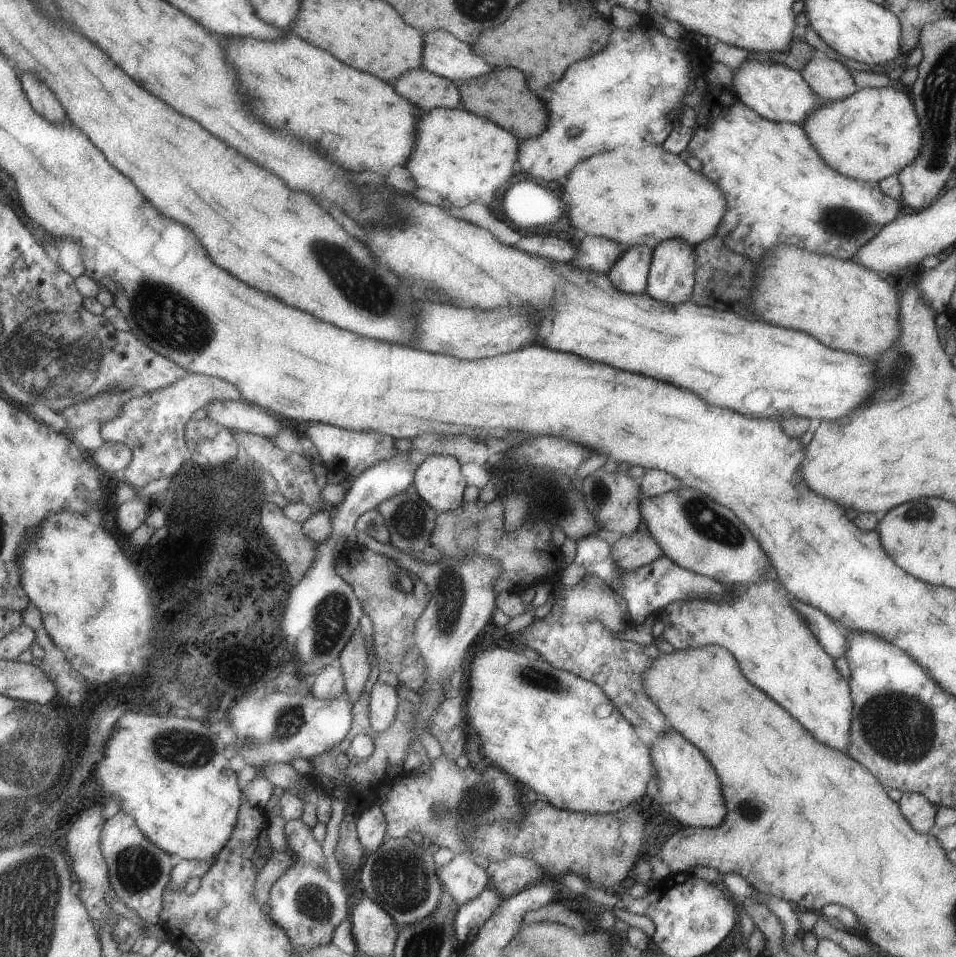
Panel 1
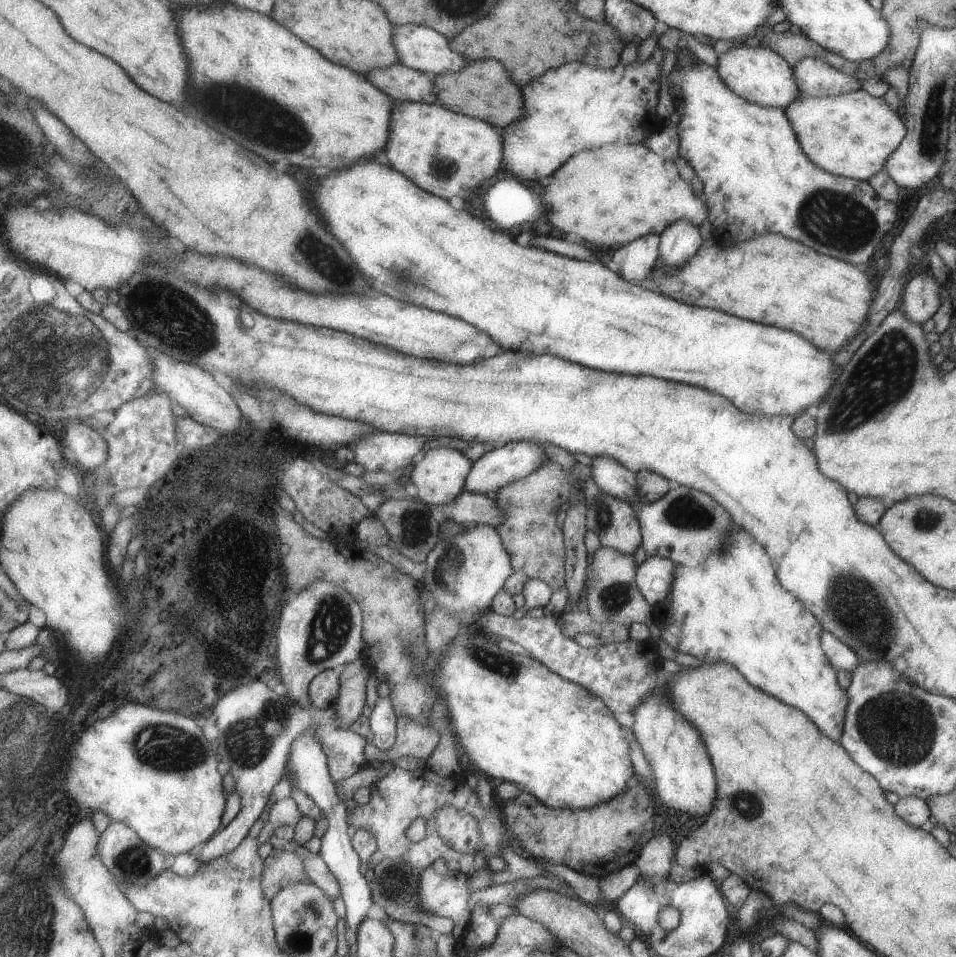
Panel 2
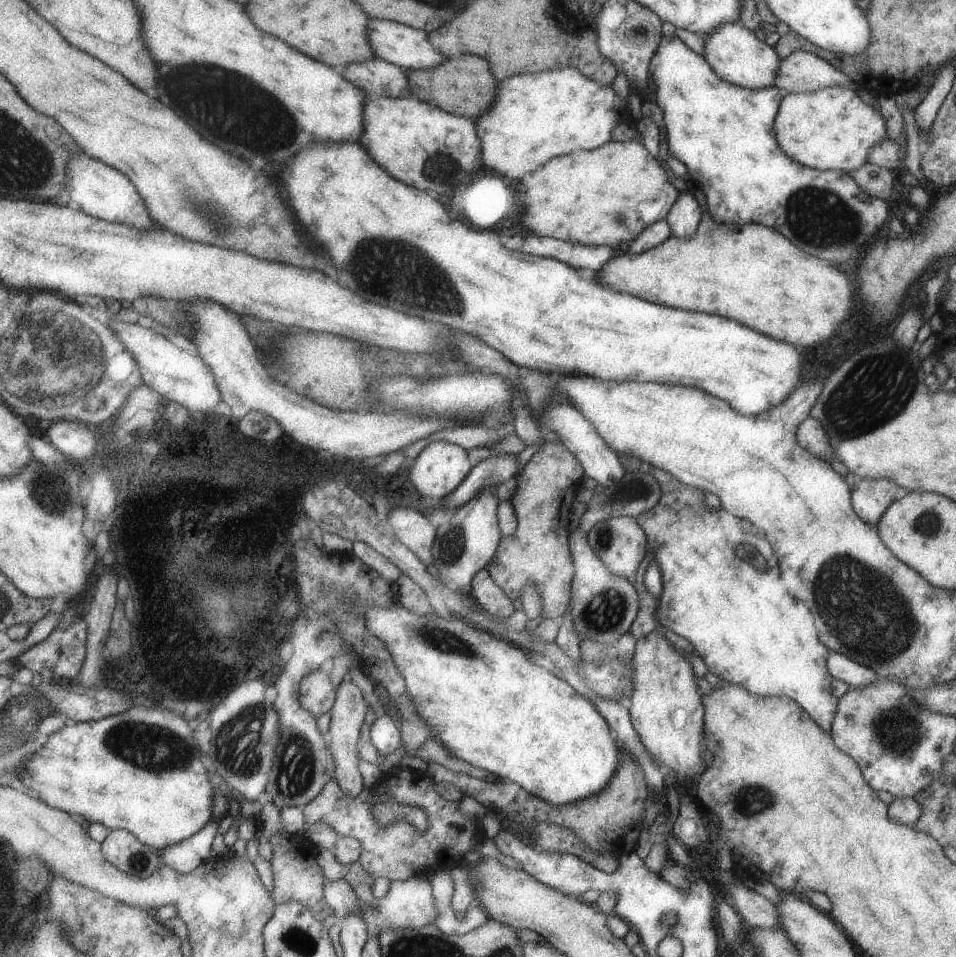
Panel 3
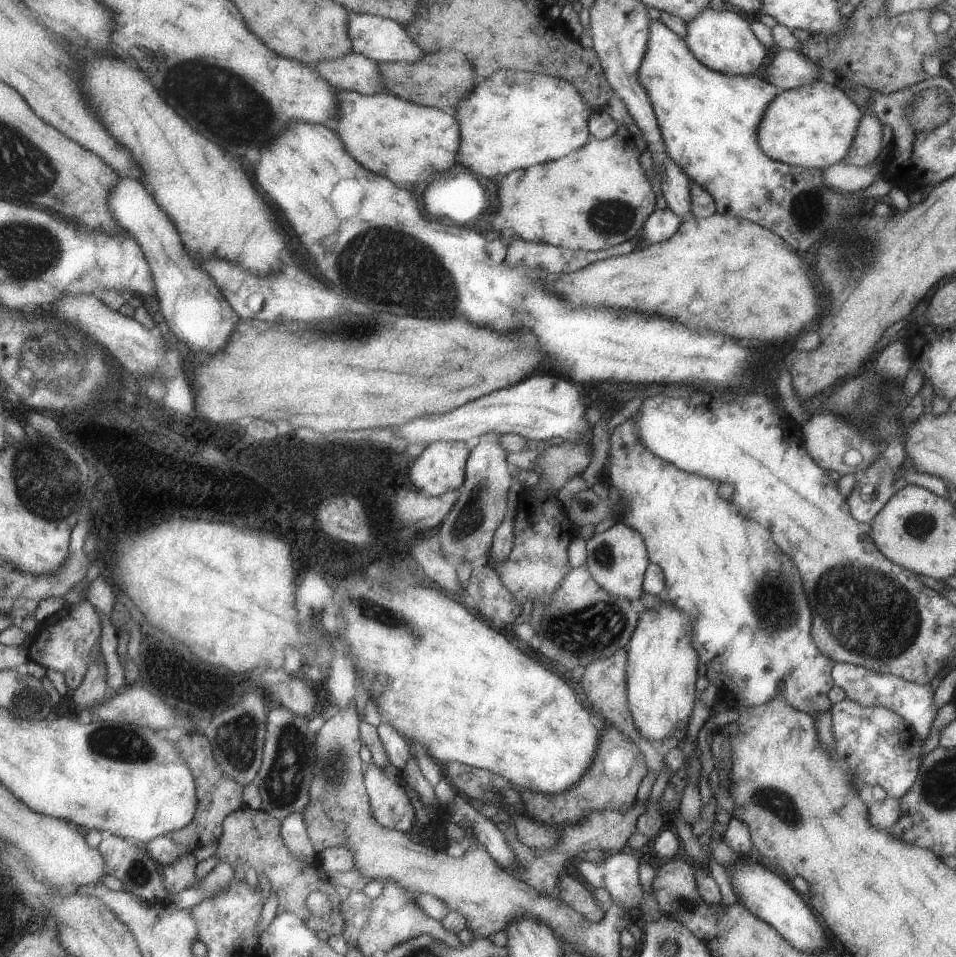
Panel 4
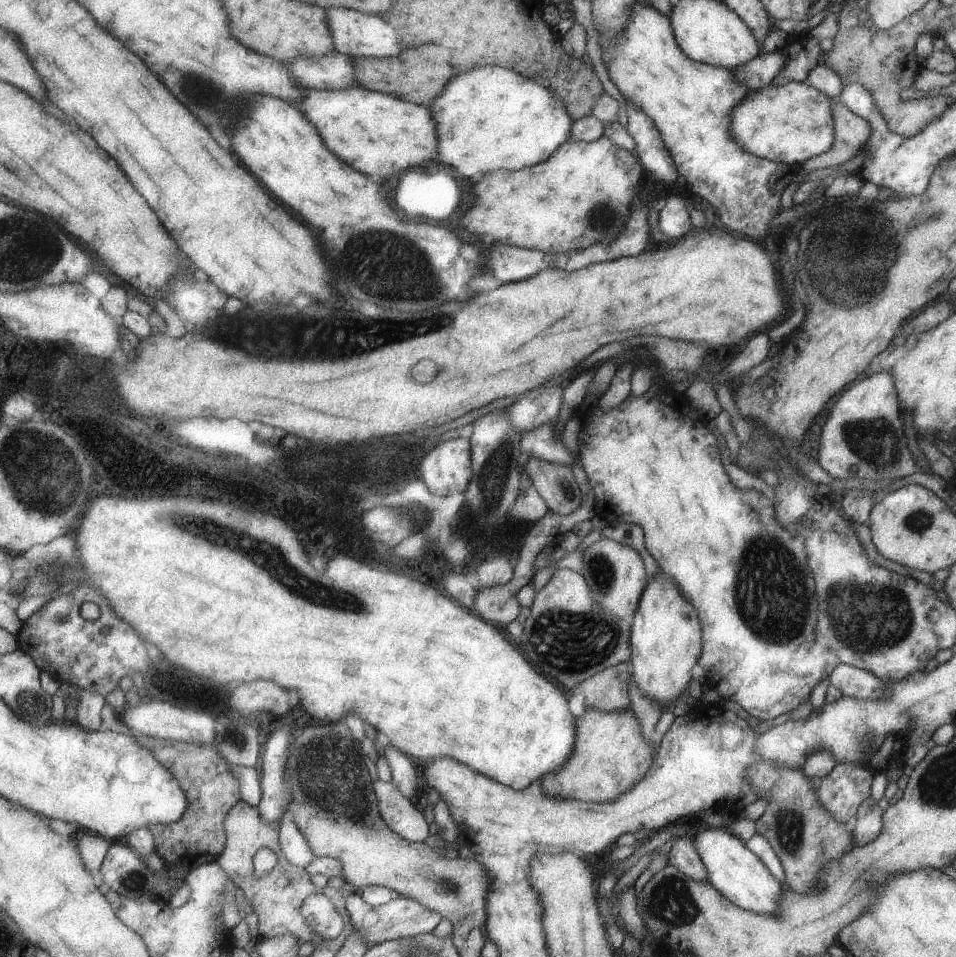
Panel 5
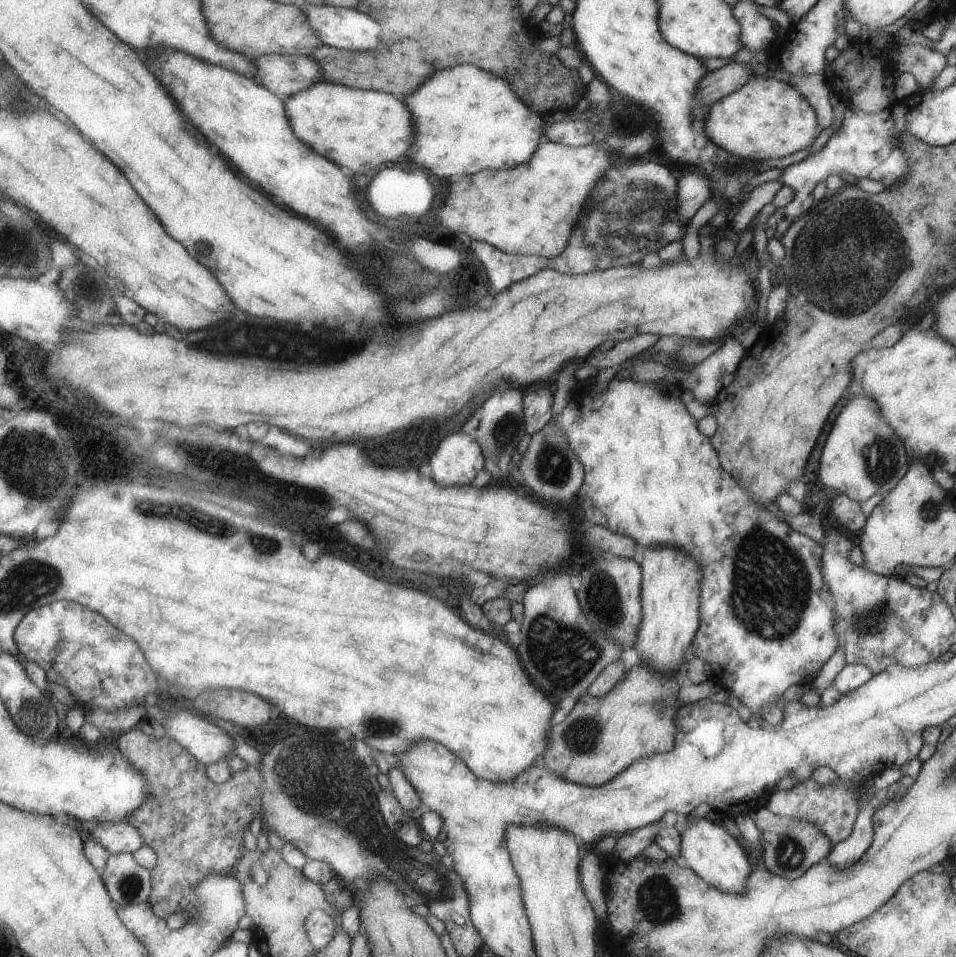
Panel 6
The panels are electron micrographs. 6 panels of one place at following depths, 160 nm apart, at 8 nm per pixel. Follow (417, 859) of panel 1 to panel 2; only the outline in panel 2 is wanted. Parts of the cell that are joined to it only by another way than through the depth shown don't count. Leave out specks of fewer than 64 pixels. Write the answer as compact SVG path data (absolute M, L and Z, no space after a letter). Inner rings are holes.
M403 859L382 860L375 868L375 878L372 886L373 898L376 911L406 923L415 923L432 928L437 934L452 934L456 922L452 918L443 918L435 915L428 915L422 910L422 897L418 896L418 888L421 885L421 875L409 872L409 866Z

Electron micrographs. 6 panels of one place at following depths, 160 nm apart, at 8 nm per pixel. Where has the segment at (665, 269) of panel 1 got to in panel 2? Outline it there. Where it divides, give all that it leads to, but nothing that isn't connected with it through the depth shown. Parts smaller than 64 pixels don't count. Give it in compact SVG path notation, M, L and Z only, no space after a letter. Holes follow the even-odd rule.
M679 219L668 224L659 238L657 262L667 265L670 269L686 263L703 242L698 226L687 219Z

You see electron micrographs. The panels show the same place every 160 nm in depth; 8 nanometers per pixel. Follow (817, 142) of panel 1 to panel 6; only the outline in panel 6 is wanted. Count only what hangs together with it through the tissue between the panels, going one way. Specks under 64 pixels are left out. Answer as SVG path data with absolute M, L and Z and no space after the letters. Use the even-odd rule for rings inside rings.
M753 75L726 97L712 102L704 114L707 138L730 155L747 161L778 159L797 152L817 137L815 111L789 85Z

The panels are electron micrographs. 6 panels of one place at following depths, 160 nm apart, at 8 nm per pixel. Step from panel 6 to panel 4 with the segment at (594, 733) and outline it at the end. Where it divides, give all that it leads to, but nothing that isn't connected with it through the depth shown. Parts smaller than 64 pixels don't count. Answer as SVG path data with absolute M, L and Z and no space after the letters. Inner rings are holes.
M603 721L601 745L587 774L577 785L559 794L533 793L526 802L528 816L545 825L574 825L582 821L589 812L618 811L631 808L636 802L635 793L641 779L647 774L643 753L631 742L627 735L617 730L611 723Z

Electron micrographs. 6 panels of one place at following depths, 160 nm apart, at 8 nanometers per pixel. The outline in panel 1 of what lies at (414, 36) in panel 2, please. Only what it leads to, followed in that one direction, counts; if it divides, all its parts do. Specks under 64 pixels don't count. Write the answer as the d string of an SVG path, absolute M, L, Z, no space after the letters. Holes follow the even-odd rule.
M439 29L425 34L424 68L433 74L459 83L494 71L495 66L479 56L470 43L463 42L452 32Z

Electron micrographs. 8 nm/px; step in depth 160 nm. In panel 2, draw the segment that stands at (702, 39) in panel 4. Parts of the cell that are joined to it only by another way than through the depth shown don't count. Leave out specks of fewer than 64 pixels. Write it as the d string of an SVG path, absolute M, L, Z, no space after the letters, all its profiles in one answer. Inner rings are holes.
M747 41L728 48L716 58L714 68L720 79L729 90L738 94L746 101L785 109L788 104L801 96L792 75L791 67L769 47L763 46L762 41Z

